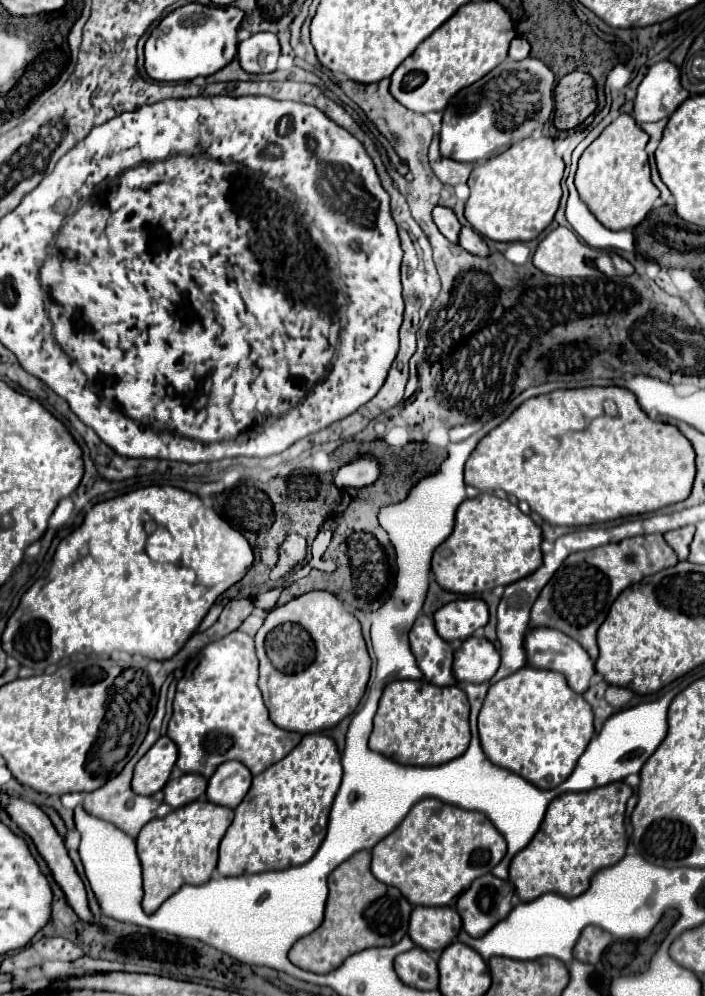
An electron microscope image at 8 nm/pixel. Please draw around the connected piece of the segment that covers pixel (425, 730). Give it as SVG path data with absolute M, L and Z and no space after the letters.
M424 679L392 681L382 693L380 707L374 717L370 749L400 765L442 765L444 761L460 757L468 749L468 713L468 697L456 685L438 687Z

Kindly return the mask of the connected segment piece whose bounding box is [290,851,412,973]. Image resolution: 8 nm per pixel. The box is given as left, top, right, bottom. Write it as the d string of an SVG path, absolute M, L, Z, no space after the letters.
M358 851L340 867L336 867L328 877L328 903L326 917L320 929L304 939L298 939L290 949L290 961L312 973L330 973L342 961L362 949L394 945L408 933L408 921L412 905L402 897L396 887L382 885L370 873L370 851Z

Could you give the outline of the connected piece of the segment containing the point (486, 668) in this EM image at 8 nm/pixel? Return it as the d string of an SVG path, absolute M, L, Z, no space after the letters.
M468 637L454 653L452 673L460 683L486 683L500 667L500 655L494 645L482 637Z

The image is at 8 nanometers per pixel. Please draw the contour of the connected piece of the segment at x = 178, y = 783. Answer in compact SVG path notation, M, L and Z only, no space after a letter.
M184 773L180 779L170 779L164 787L164 803L174 809L184 807L200 799L200 795L206 791L206 783L206 777L196 773Z

